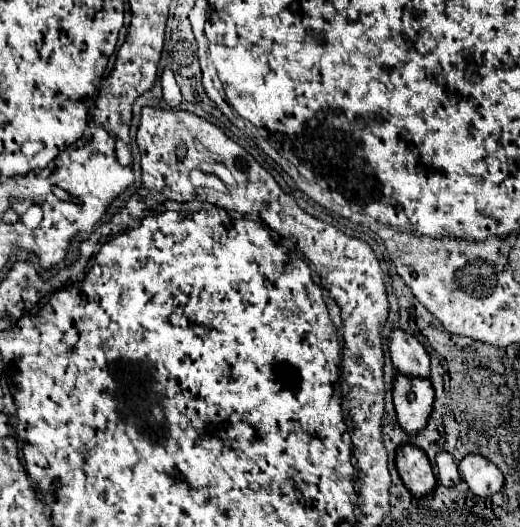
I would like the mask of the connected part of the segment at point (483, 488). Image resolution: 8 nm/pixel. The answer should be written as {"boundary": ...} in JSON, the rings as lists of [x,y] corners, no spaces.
{"boundary":[[[467,455],[459,463],[459,473],[477,497],[489,497],[503,489],[503,475],[495,463],[483,455]]]}

